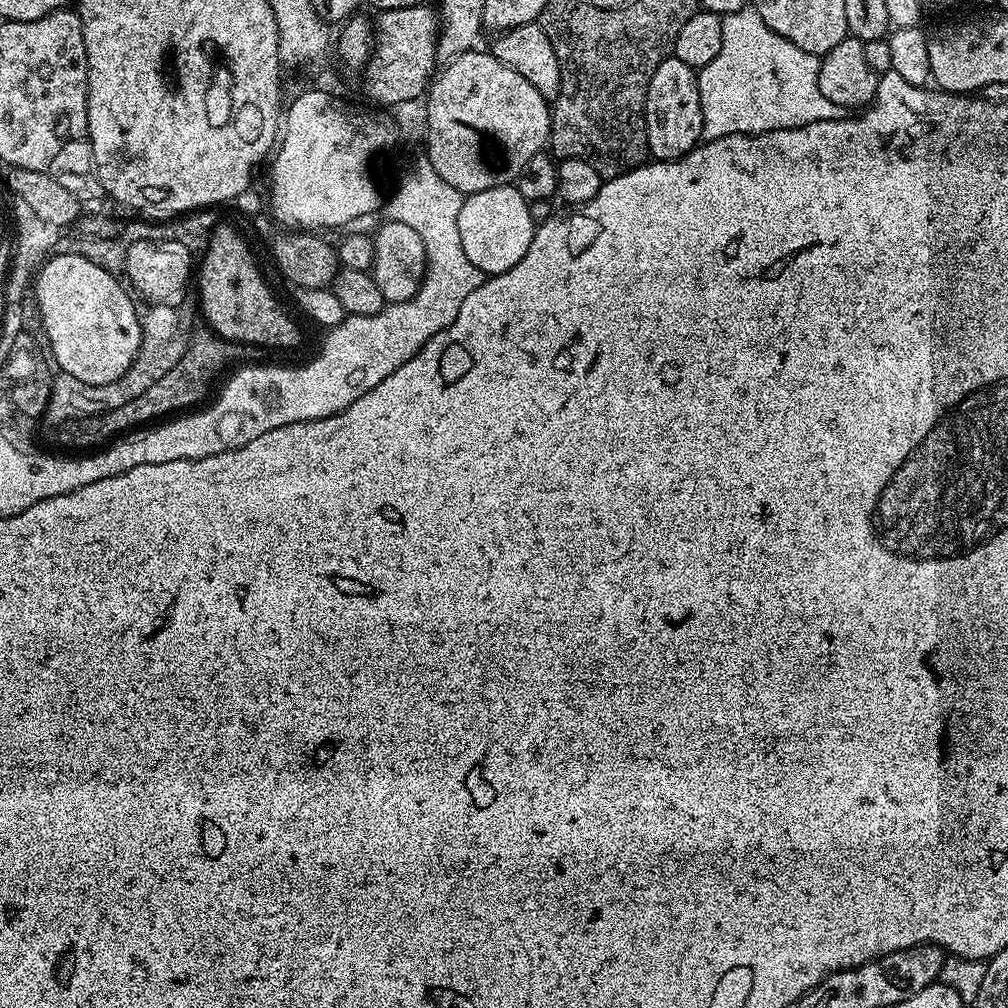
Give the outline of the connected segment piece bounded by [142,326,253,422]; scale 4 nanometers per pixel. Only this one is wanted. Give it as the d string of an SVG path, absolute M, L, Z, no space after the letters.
M207 327L198 328L191 333L188 349L184 351L179 362L166 374L162 374L162 378L158 378L154 386L142 390L142 395L146 396L146 416L153 422L199 405L201 403L199 400L207 394L208 387L215 382L219 372L227 373L237 363L236 359L240 359L240 362L251 361L248 359L251 358L253 349L249 345L236 344L233 340L223 340Z

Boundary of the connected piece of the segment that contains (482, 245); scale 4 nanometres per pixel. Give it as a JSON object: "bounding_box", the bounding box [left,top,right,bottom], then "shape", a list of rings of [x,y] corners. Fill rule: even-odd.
{"bounding_box":[458,184,538,275],"shape":[[[512,184],[469,193],[465,197],[458,216],[459,238],[466,258],[484,275],[504,273],[511,266],[518,266],[526,250],[530,250],[538,224],[530,214],[529,203]]]}

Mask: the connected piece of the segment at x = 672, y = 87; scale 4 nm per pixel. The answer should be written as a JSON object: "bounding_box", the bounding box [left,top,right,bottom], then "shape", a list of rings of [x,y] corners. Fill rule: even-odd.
{"bounding_box":[644,54,704,161],"shape":[[[671,54],[650,78],[644,103],[644,133],[648,139],[646,152],[653,161],[677,160],[701,143],[704,119],[697,69],[686,66],[686,62]]]}

